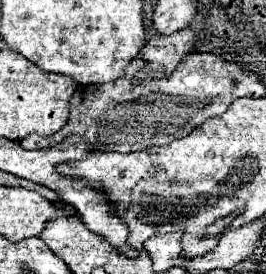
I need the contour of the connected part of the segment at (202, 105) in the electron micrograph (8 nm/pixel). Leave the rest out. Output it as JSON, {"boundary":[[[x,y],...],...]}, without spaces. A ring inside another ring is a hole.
{"boundary":[[[190,52],[174,72],[164,72],[162,76],[154,78],[144,78],[140,84],[134,84],[134,76],[146,68],[146,62],[140,58],[134,58],[124,70],[126,74],[106,82],[106,84],[90,84],[90,86],[80,86],[72,98],[70,98],[70,118],[62,130],[58,130],[52,136],[38,136],[38,134],[28,134],[26,138],[20,140],[20,146],[26,150],[38,150],[38,148],[50,148],[56,146],[58,142],[66,140],[68,136],[84,136],[90,144],[92,150],[114,150],[114,152],[136,152],[148,146],[156,144],[170,144],[172,140],[188,136],[196,126],[204,122],[204,118],[220,116],[224,110],[238,100],[240,96],[246,96],[246,74],[250,70],[242,70],[236,62],[228,62],[216,54],[194,54]]]}

